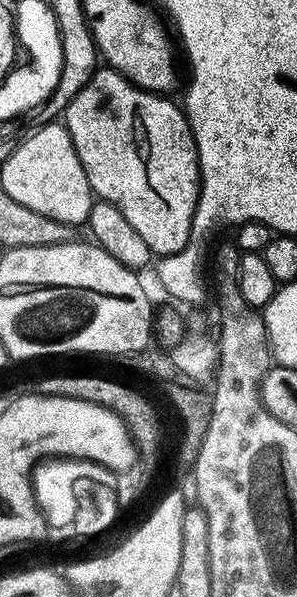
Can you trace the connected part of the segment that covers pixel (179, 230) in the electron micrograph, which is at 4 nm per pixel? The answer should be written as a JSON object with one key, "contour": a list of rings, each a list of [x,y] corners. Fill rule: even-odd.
{"contour":[[[99,68],[96,69],[91,79],[84,84],[65,107],[65,113],[67,113],[65,125],[69,136],[73,140],[73,148],[77,148],[77,156],[81,160],[81,168],[85,168],[85,176],[91,185],[92,195],[96,199],[109,204],[117,204],[117,208],[125,216],[125,220],[129,220],[129,224],[133,224],[135,231],[141,235],[141,240],[145,240],[145,244],[149,244],[152,255],[155,256],[176,254],[181,252],[181,248],[185,248],[187,238],[191,235],[193,212],[197,208],[197,200],[199,199],[199,157],[197,156],[195,141],[193,140],[193,132],[190,124],[187,122],[187,116],[182,105],[178,101],[170,102],[171,100],[170,97],[134,86],[121,72],[110,68]]]}

